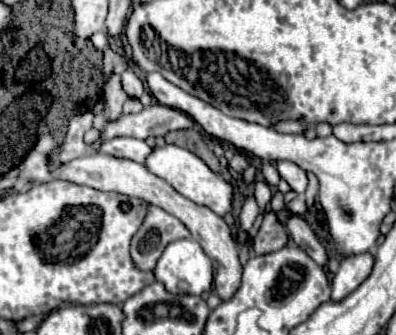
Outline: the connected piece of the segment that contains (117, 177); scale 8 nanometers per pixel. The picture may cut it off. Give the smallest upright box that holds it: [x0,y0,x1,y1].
[21,152,241,302]

